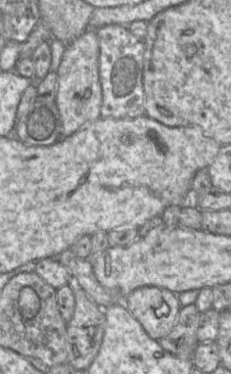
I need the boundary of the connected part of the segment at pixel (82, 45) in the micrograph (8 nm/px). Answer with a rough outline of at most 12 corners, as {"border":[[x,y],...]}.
{"border":[[99,42],[66,44],[55,102],[61,138],[101,117]]}

